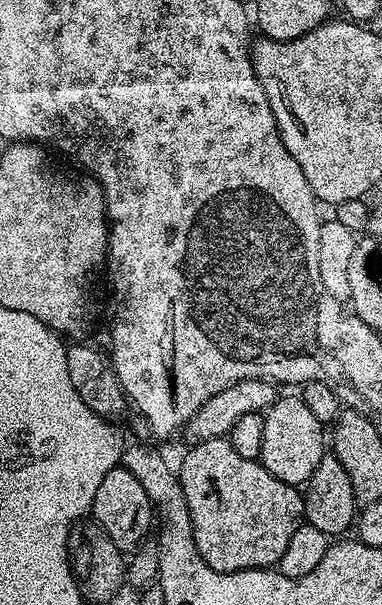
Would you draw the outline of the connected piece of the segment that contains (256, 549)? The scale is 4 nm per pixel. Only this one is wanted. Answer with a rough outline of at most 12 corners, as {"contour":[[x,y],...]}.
{"contour":[[201,440],[178,475],[198,554],[279,565],[301,489]]}

